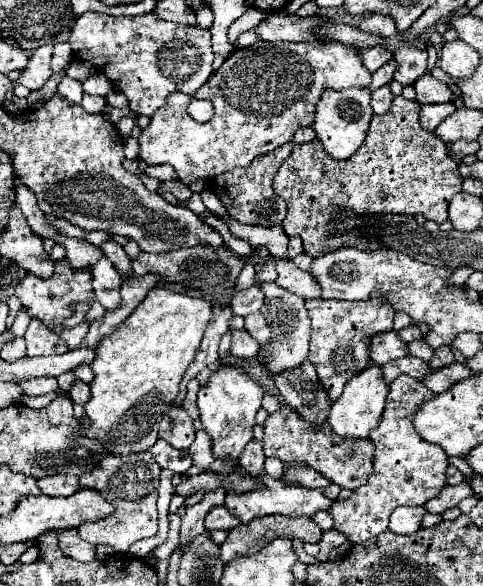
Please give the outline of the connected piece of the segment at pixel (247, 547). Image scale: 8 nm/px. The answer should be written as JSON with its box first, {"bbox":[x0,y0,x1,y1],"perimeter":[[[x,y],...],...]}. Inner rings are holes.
{"bbox":[219,514,321,564],"perimeter":[[[279,514],[261,516],[229,530],[227,540],[219,546],[219,556],[223,564],[229,564],[235,556],[259,554],[261,548],[275,538],[319,542],[321,534],[321,528],[311,518],[287,518]]]}

